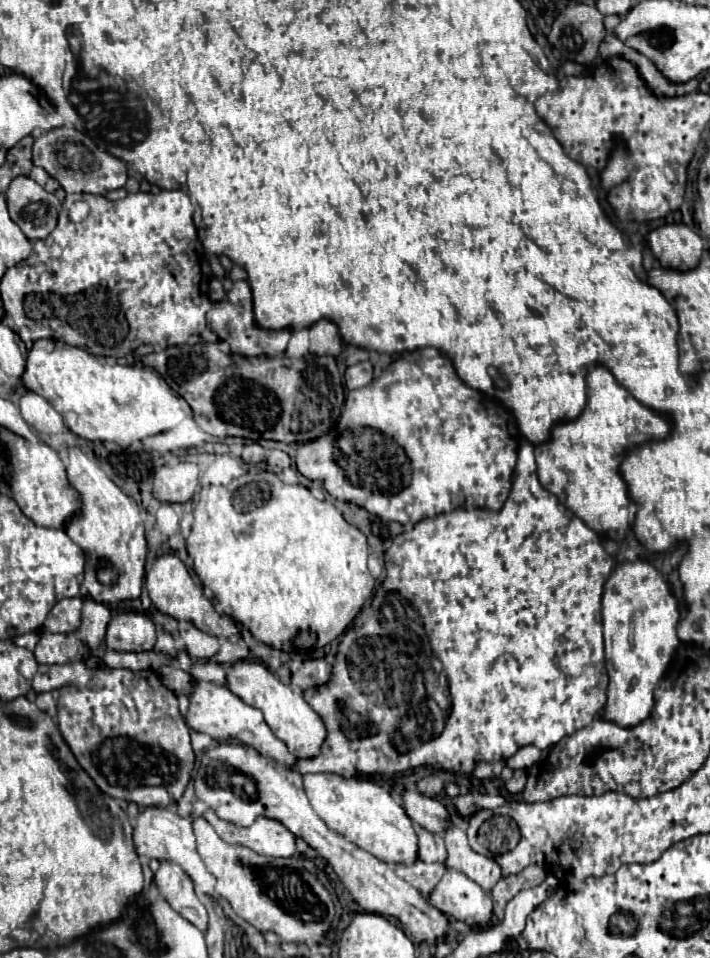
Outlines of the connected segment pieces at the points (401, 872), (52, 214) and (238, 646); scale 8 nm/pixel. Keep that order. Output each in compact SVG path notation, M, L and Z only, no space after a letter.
M415 860L413 864L395 864L395 874L413 884L423 898L429 898L431 890L437 886L443 872L443 864L427 864L423 860Z
M13 178L5 192L5 204L27 240L47 238L57 224L59 200L31 178Z
M221 638L217 654L213 654L209 660L215 662L215 664L231 664L231 662L237 662L237 660L251 660L251 658L253 656L251 656L243 638L239 638L237 642Z

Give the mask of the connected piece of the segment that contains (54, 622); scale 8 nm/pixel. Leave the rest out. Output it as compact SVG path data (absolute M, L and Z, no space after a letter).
M65 598L53 604L43 626L47 626L47 632L55 632L55 634L75 632L81 626L81 600Z

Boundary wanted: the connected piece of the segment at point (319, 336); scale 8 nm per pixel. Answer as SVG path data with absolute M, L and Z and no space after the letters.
M321 320L313 328L309 328L311 334L311 352L317 356L341 356L345 350L345 342L341 338L341 332L337 324L331 320Z

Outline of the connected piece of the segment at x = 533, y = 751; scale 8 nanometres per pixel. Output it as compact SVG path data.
M525 746L525 748L519 748L509 760L507 760L507 766L511 770L525 770L529 768L537 758L539 758L539 750L535 746Z

